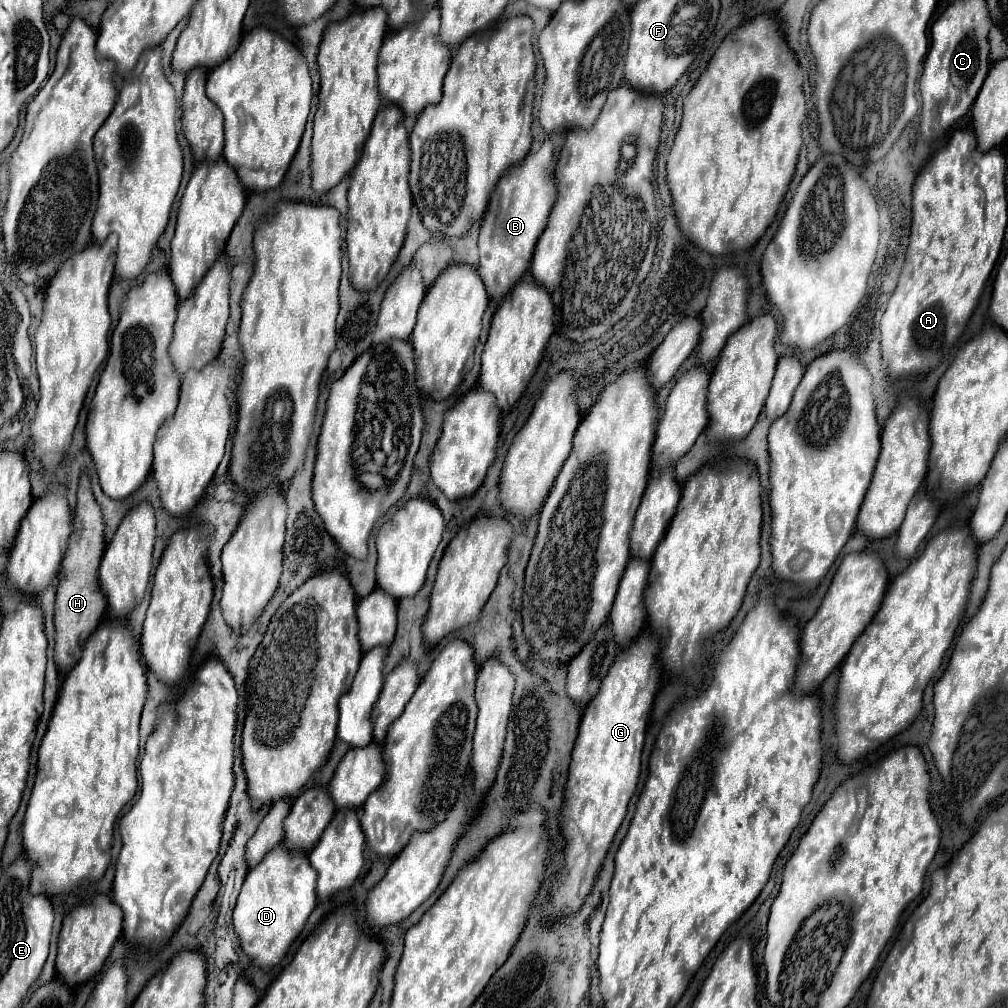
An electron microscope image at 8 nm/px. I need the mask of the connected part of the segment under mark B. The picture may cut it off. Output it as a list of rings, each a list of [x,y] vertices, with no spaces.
[[[543,142],[537,150],[531,150],[523,162],[515,164],[505,176],[501,176],[489,198],[479,230],[479,274],[493,300],[503,298],[523,276],[531,262],[533,248],[547,224],[557,198],[555,178],[551,178],[551,156],[551,142]]]

